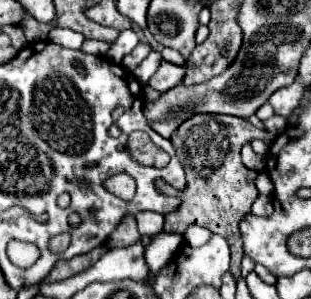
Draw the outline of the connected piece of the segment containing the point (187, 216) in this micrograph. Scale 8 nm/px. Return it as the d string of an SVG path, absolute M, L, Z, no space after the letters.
M195 114L185 120L169 138L179 162L187 174L185 190L175 190L175 196L181 200L179 208L165 214L165 230L169 232L185 232L189 224L199 224L211 230L213 234L223 236L231 248L231 274L235 280L241 278L241 256L243 244L239 236L239 220L243 214L251 212L251 206L257 198L255 180L259 176L257 170L243 166L241 162L241 146L251 142L253 138L273 140L267 130L255 128L249 120L227 116L227 114Z

